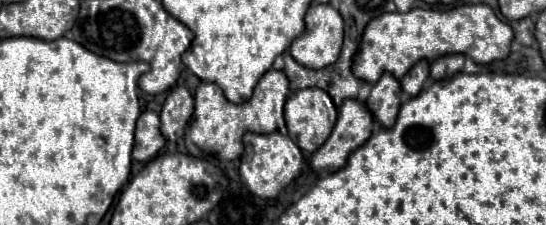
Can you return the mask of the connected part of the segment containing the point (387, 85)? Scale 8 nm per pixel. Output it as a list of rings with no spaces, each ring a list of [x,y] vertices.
[[[385,73],[373,87],[371,93],[365,101],[367,109],[373,113],[373,117],[387,129],[395,125],[397,113],[399,113],[399,105],[401,105],[401,85],[399,81],[391,75]]]

